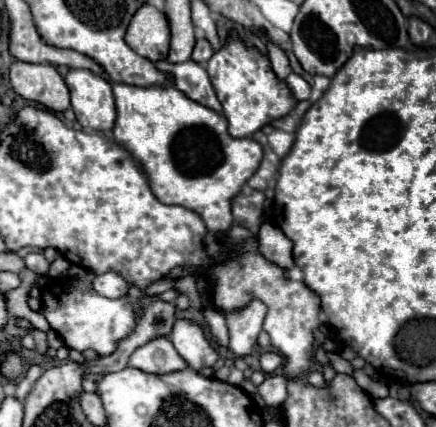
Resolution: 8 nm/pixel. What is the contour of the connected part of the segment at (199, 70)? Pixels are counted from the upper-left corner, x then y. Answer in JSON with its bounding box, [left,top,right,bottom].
[155,60,222,113]

